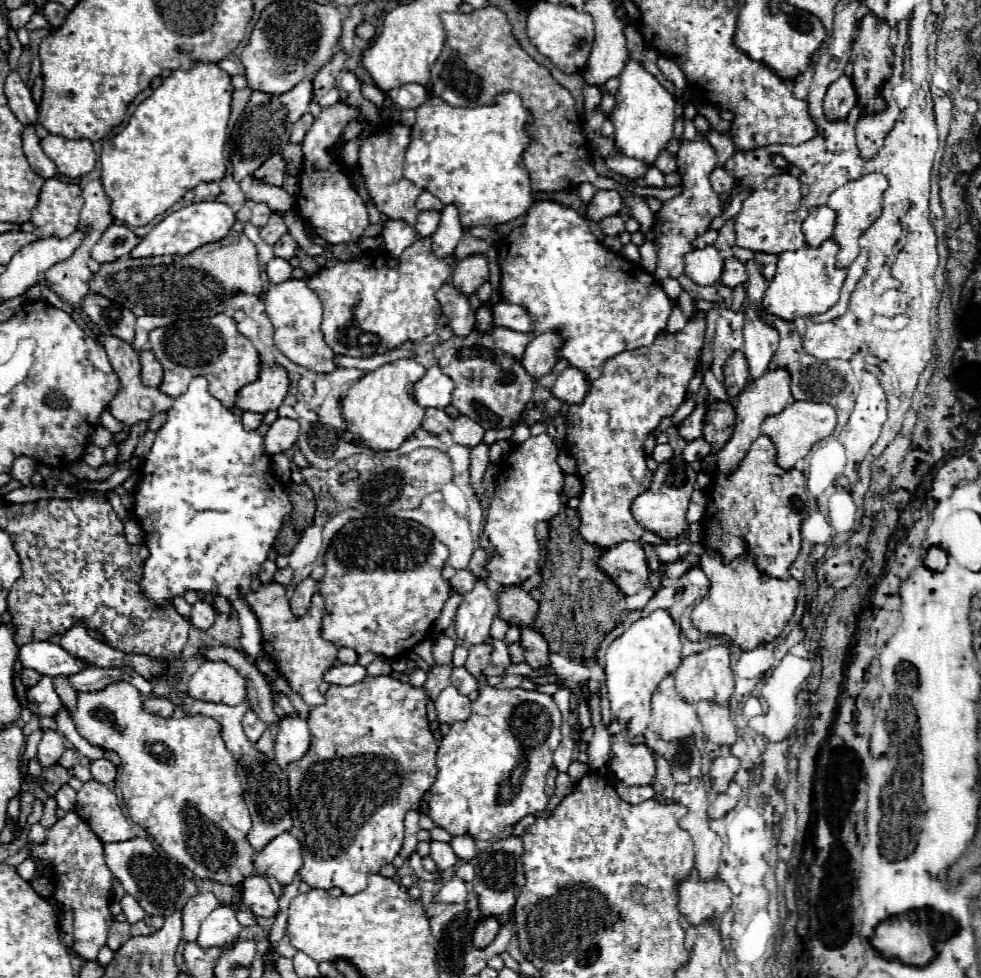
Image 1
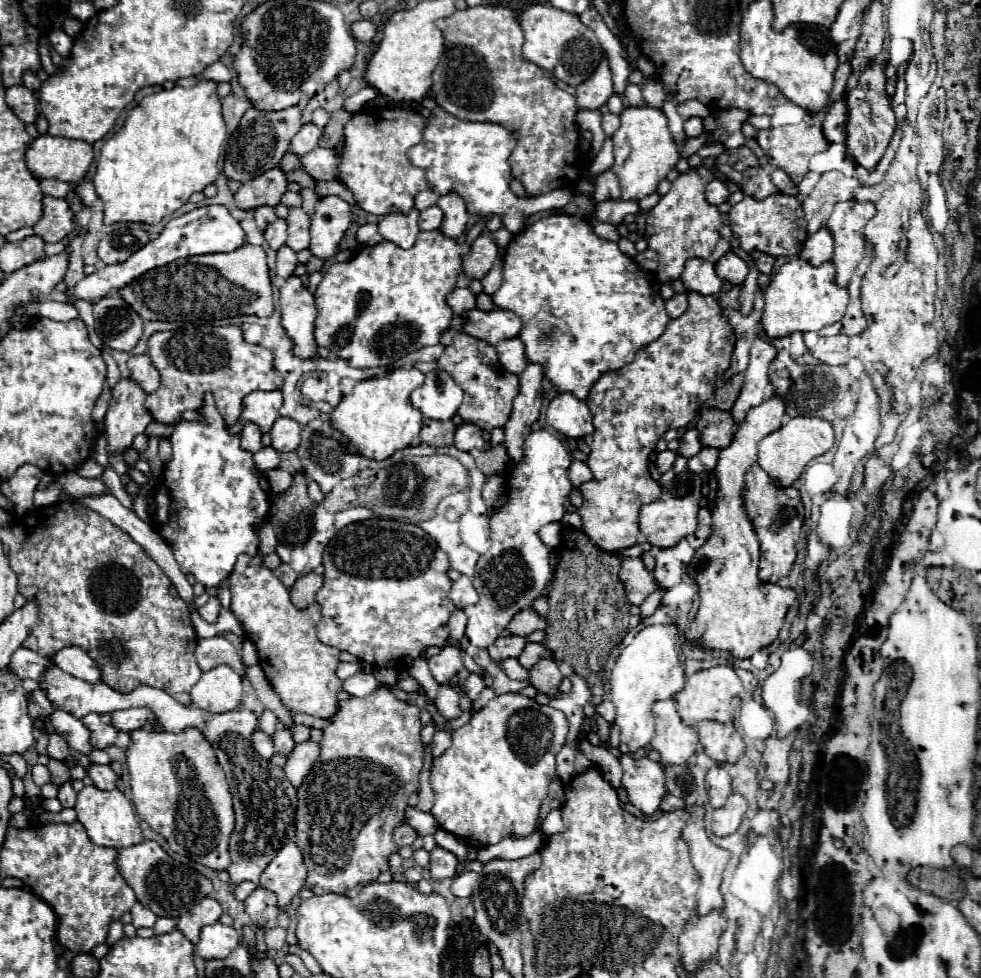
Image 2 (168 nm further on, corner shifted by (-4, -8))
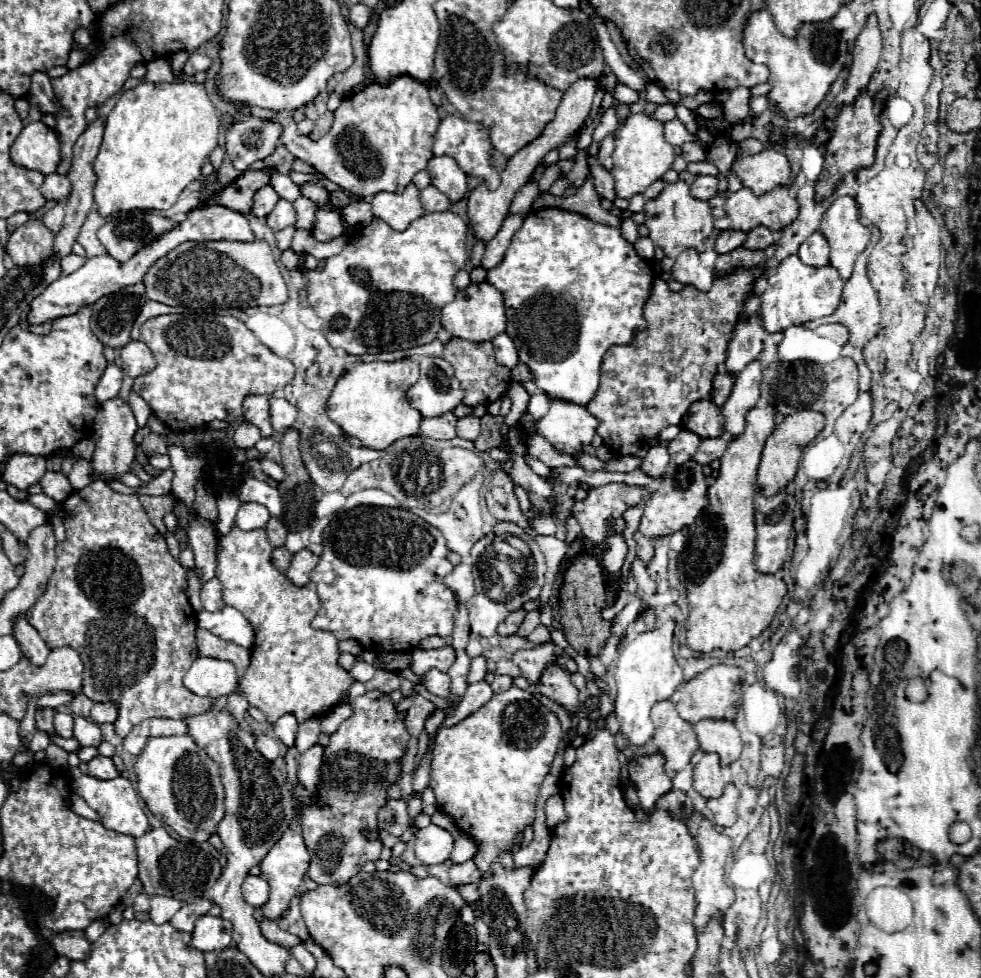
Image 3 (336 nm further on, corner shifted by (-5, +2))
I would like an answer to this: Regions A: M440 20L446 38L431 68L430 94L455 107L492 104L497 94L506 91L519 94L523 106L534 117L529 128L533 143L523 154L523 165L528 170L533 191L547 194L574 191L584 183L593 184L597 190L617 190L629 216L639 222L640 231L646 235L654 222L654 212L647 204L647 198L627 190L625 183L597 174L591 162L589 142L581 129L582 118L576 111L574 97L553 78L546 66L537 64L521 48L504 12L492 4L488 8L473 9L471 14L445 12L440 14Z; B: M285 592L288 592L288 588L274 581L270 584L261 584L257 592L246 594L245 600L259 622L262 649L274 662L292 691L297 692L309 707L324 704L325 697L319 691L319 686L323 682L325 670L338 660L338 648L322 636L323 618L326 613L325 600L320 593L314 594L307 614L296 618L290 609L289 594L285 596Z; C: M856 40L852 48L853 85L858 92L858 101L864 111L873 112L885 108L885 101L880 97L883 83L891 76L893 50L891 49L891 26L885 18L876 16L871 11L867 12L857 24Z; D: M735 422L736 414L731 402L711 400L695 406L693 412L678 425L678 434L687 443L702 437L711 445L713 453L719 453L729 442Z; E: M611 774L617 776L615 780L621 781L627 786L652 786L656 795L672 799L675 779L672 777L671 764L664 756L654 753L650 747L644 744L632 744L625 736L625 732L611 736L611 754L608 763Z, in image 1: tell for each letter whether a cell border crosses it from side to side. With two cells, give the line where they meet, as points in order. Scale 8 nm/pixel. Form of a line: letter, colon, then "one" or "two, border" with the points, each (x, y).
A: one
B: one
C: one
D: two, border (708, 403), (704, 413), (702, 437)
E: two, border (654, 753), (655, 772), (650, 784)

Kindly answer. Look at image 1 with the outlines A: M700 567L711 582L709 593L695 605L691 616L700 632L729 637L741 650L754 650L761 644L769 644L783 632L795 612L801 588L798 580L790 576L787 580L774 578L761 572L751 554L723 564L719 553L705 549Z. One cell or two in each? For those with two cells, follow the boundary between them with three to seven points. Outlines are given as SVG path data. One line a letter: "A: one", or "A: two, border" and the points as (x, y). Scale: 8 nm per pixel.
A: one

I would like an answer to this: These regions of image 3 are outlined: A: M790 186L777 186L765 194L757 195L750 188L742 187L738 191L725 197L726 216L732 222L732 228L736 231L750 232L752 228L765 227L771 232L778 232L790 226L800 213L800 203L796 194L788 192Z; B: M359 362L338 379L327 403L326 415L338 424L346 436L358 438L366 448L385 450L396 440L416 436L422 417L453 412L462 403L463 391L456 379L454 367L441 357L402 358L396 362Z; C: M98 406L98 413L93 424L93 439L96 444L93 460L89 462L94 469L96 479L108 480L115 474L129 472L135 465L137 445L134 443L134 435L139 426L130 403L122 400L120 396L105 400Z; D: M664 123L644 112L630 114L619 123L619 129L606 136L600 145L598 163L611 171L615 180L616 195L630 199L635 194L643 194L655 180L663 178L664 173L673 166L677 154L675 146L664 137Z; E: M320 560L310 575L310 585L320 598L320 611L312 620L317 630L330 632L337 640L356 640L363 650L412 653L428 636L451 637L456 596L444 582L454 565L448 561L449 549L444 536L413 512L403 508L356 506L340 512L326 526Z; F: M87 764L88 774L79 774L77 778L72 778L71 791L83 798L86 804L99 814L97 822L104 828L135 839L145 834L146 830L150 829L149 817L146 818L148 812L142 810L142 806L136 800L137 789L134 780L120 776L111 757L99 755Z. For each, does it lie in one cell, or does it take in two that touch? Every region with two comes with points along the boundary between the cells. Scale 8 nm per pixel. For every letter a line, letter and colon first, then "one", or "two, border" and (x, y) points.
A: one
B: two, border (418, 359), (419, 378), (407, 390), (406, 395), (409, 403), (422, 416)
C: one
D: two, border (614, 133), (614, 147), (611, 154), (613, 167), (611, 170)
E: one
F: two, border (88, 774), (101, 779), (109, 779), (119, 775)

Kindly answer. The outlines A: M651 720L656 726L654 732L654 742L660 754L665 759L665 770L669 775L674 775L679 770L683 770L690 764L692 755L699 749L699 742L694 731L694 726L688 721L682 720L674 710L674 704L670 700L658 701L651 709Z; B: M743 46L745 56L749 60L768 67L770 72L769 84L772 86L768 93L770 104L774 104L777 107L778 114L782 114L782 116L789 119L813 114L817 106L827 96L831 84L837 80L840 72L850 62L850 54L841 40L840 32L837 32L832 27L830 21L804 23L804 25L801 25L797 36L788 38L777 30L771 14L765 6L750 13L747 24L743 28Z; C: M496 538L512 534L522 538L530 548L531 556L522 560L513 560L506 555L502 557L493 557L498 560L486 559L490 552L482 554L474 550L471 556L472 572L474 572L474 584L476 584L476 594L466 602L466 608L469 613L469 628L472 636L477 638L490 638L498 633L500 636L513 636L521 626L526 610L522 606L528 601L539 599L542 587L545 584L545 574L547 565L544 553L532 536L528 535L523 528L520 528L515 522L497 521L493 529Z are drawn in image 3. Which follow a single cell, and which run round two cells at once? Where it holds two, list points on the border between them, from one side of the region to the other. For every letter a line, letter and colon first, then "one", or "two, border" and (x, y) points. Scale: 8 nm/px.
A: one
B: one
C: two, border (521, 608), (512, 611), (497, 626), (497, 632)

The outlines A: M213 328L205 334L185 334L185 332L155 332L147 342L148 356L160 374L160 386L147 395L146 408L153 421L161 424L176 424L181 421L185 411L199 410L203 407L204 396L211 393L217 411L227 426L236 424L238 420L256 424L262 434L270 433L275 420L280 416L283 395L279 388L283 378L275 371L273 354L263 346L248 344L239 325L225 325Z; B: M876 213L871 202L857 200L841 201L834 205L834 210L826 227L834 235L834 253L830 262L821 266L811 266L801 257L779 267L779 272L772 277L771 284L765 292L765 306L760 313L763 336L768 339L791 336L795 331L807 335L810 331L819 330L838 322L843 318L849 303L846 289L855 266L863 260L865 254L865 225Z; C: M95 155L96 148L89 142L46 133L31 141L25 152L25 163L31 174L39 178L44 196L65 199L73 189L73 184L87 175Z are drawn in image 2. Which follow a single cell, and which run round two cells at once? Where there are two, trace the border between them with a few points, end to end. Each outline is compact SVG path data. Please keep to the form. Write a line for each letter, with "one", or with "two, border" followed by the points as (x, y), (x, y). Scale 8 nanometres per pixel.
A: two, border (278, 389), (251, 391), (241, 402), (240, 418)
B: two, border (832, 261), (835, 272), (834, 281), (845, 288)
C: two, border (40, 180), (53, 177), (72, 184)

